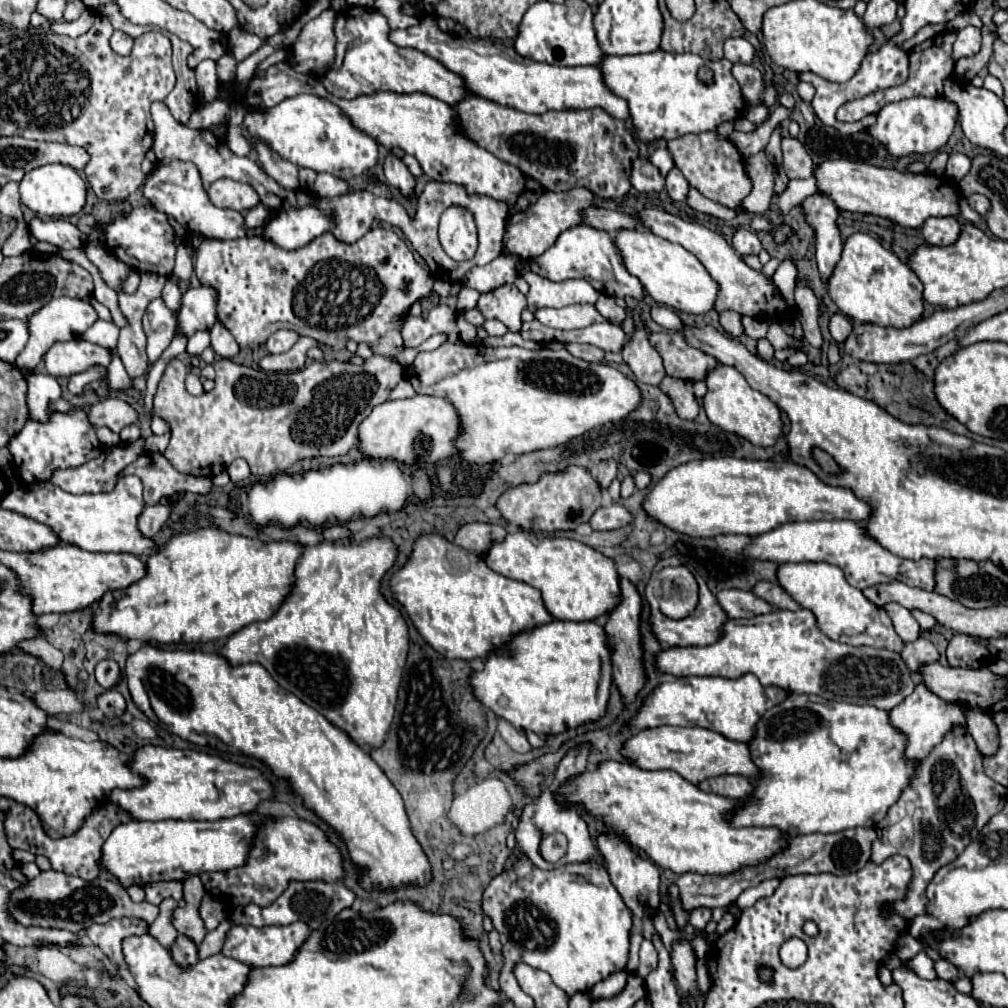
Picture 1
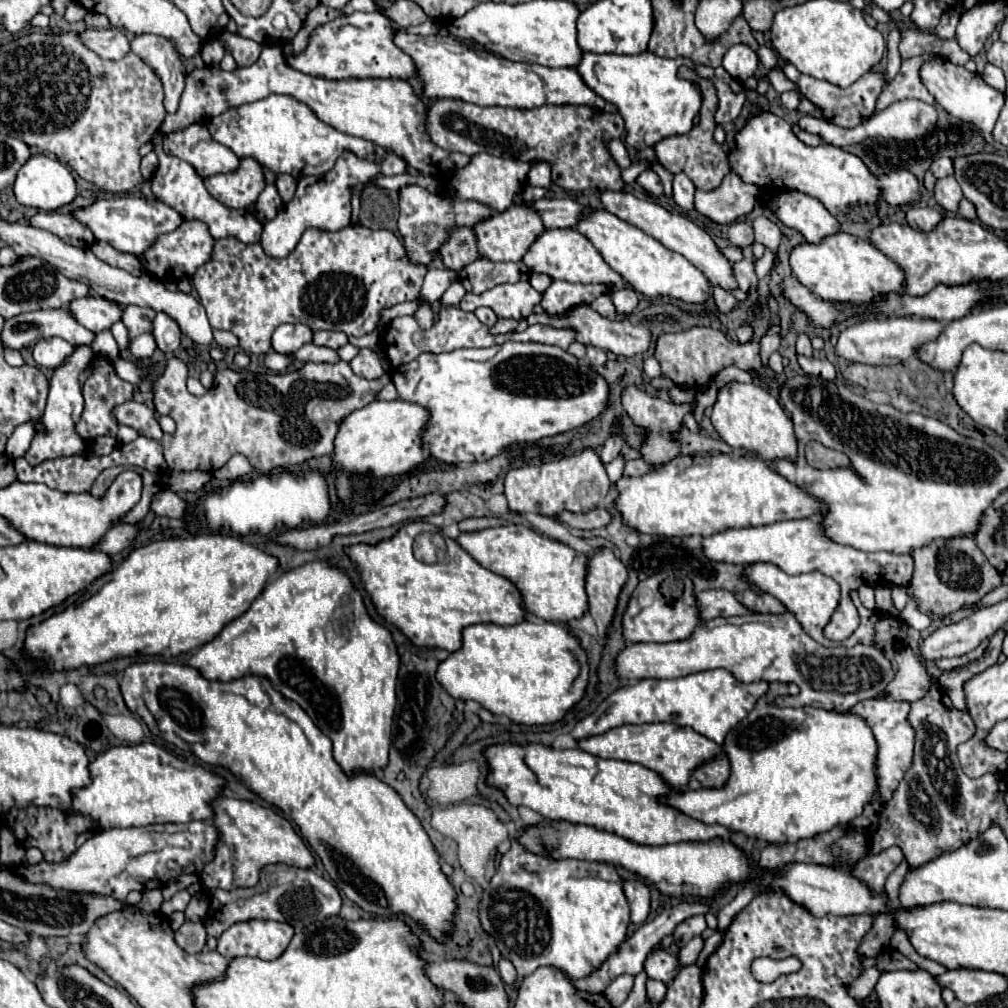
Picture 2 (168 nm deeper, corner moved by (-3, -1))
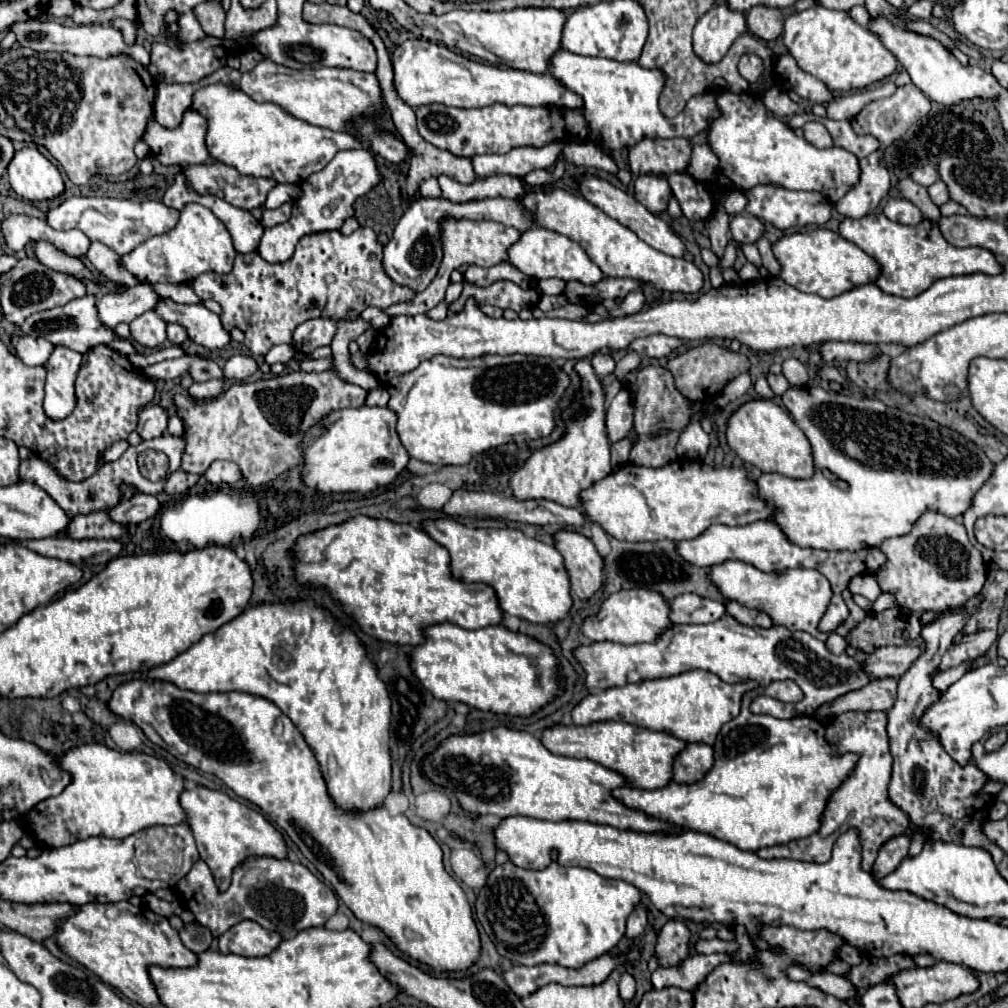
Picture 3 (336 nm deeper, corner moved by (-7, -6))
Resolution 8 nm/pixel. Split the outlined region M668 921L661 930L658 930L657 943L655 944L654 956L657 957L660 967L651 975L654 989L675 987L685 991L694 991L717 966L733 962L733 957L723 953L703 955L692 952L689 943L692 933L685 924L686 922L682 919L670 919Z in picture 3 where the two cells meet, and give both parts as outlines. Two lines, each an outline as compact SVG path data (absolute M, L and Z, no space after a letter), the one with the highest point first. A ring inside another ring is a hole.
M670 919L658 930L655 955L660 967L680 966L691 954L691 932L682 919Z
M691 952L680 966L657 968L651 975L651 982L656 990L675 987L694 991L717 966L732 962L733 957L723 953L703 955Z

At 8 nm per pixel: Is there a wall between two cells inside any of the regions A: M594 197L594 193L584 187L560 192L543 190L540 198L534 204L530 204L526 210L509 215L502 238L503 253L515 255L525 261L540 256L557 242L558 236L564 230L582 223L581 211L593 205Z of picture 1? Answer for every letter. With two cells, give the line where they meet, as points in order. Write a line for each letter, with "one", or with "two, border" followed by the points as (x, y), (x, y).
A: one

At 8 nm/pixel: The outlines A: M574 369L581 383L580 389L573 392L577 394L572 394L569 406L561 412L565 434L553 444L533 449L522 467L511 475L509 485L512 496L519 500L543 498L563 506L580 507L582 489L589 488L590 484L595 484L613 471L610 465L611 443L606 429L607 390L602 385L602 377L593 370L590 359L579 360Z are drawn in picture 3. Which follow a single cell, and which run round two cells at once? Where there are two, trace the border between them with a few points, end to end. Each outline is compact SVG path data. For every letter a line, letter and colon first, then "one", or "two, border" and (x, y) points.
A: one

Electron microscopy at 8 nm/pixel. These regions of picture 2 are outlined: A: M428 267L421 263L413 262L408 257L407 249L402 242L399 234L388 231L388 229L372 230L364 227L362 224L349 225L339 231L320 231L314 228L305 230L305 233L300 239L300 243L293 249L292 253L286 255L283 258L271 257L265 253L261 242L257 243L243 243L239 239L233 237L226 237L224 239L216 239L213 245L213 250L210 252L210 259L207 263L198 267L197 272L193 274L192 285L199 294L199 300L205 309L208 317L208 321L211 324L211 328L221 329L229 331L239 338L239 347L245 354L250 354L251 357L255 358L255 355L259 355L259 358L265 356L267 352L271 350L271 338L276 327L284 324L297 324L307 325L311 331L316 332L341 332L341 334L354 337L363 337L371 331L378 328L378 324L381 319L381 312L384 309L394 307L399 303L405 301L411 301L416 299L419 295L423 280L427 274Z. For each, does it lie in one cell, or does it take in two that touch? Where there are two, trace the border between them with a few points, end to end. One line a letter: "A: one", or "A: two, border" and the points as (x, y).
A: one

